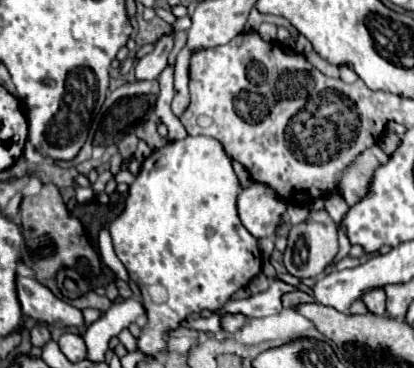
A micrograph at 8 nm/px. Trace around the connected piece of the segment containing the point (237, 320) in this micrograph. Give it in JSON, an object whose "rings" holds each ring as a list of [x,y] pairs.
{"rings":[[[226,313],[226,315],[220,317],[220,327],[222,327],[224,333],[236,333],[236,331],[242,329],[246,323],[248,323],[248,317],[242,315],[242,313],[236,313],[236,315]]]}

